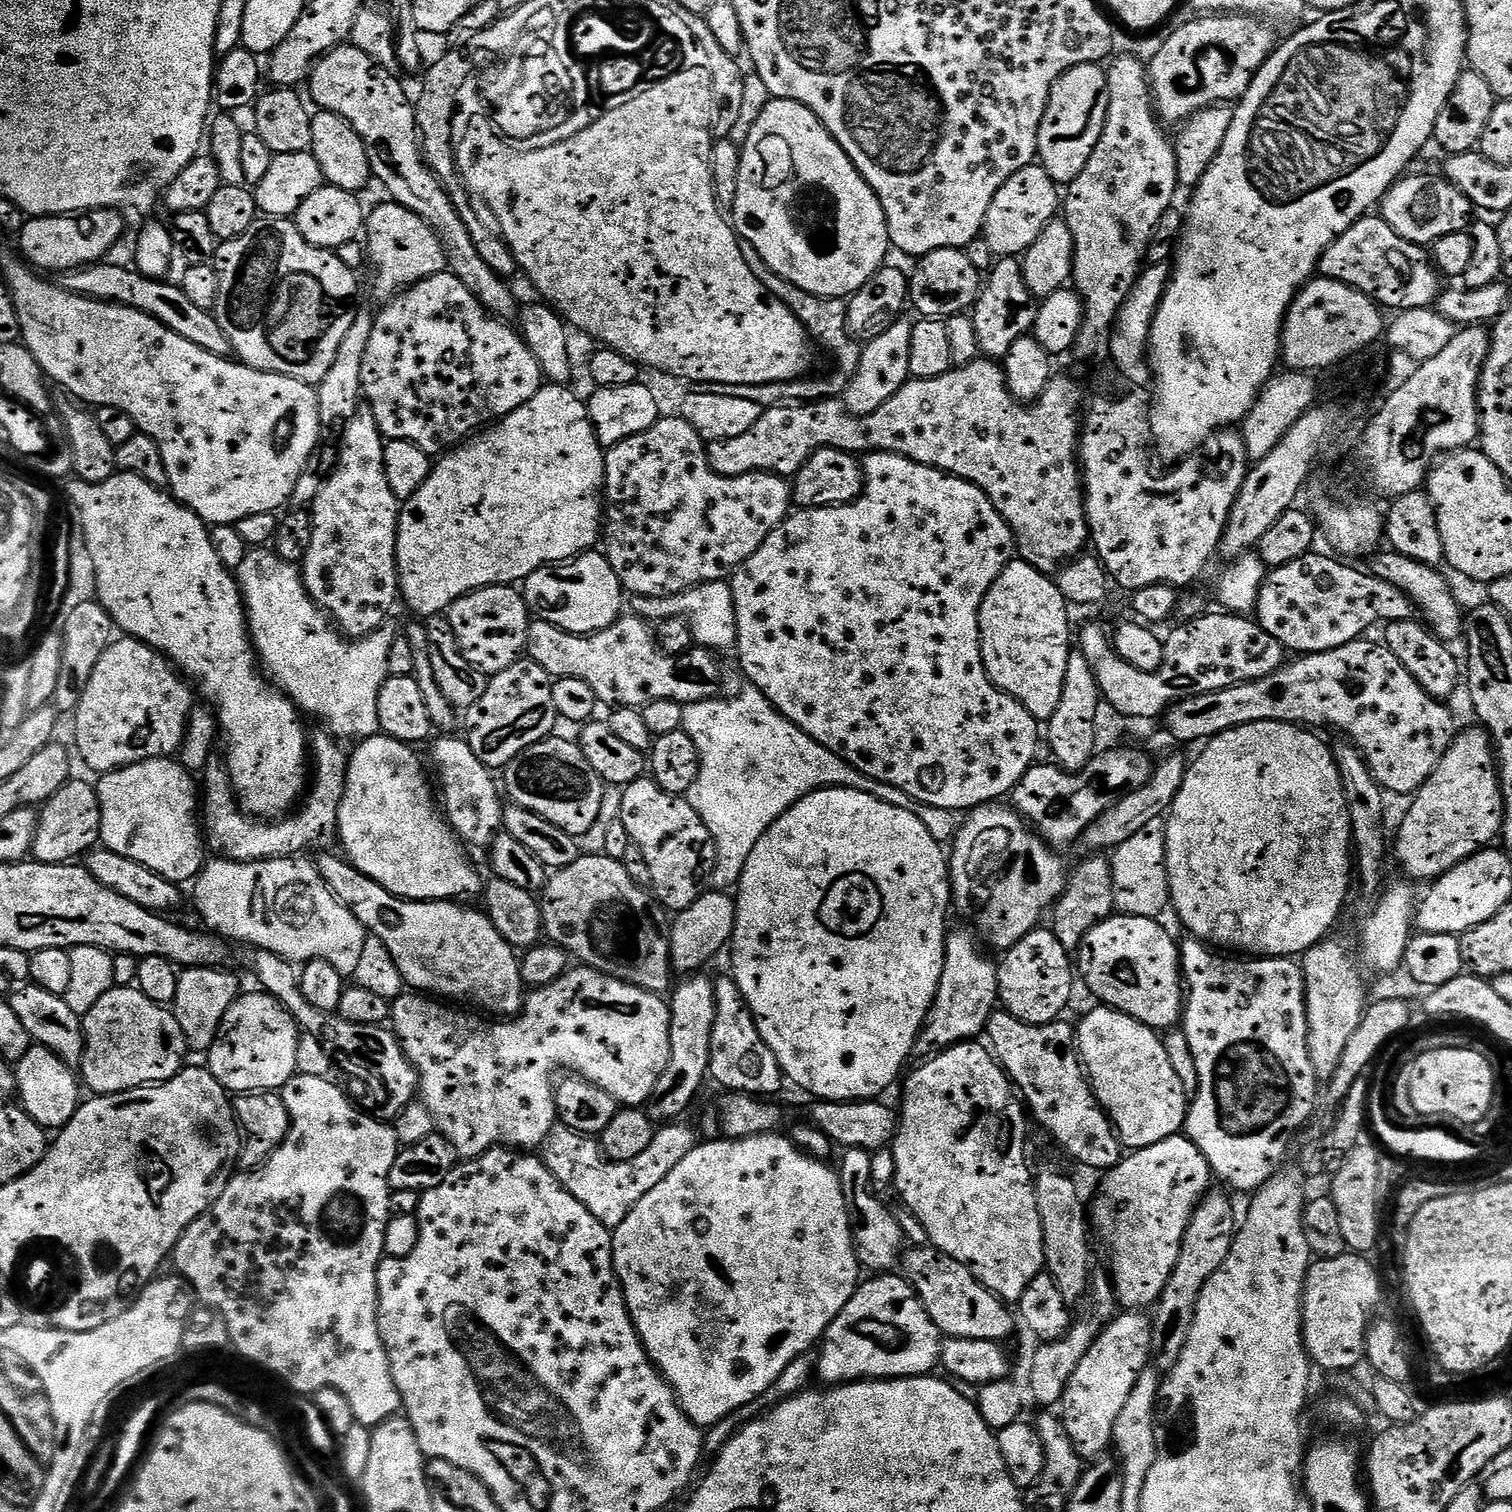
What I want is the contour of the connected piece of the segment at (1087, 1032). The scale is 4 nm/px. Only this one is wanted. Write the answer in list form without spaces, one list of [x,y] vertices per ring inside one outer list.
[[[1096,1006],[1093,1012],[1088,1012],[1080,1020],[1080,1025],[1077,1023],[1074,1028],[1076,1034],[1076,1050],[1080,1053],[1080,1063],[1084,1065],[1084,1071],[1087,1075],[1088,1082],[1092,1086],[1092,1092],[1096,1095],[1096,1100],[1105,1112],[1108,1113],[1112,1124],[1116,1131],[1120,1134],[1121,1143],[1127,1149],[1135,1150],[1145,1148],[1146,1146],[1154,1146],[1154,1142],[1162,1142],[1166,1138],[1177,1135],[1183,1129],[1184,1119],[1188,1117],[1188,1105],[1190,1098],[1182,1090],[1182,1082],[1178,1082],[1178,1074],[1174,1074],[1174,1069],[1170,1067],[1170,1058],[1166,1058],[1166,1050],[1164,1049],[1164,1041],[1158,1035],[1157,1029],[1147,1028],[1142,1022],[1138,1022],[1134,1018],[1130,1018],[1126,1014],[1122,1014],[1117,1008],[1107,1006]]]

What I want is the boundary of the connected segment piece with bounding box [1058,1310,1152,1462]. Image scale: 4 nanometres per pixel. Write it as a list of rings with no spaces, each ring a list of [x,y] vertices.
[[[1121,1311],[1100,1329],[1100,1336],[1090,1350],[1086,1350],[1086,1358],[1078,1362],[1078,1370],[1074,1370],[1070,1382],[1066,1382],[1064,1396],[1059,1402],[1058,1415],[1081,1460],[1091,1462],[1113,1447],[1112,1435],[1118,1414],[1129,1401],[1138,1376],[1150,1366],[1151,1360],[1152,1321],[1143,1311]]]

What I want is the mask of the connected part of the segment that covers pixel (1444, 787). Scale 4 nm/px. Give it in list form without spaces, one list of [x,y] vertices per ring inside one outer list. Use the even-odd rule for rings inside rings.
[[[1475,727],[1476,728],[1468,728],[1465,732],[1464,729],[1457,731],[1456,736],[1452,739],[1452,744],[1442,758],[1442,762],[1438,762],[1434,774],[1411,797],[1410,803],[1412,803],[1412,805],[1409,806],[1408,813],[1405,814],[1404,821],[1400,824],[1400,829],[1394,832],[1394,860],[1396,856],[1397,862],[1400,863],[1401,870],[1404,871],[1406,875],[1413,876],[1413,878],[1408,877],[1413,881],[1424,880],[1423,882],[1431,882],[1439,877],[1445,876],[1455,864],[1460,864],[1466,858],[1470,858],[1474,855],[1475,852],[1479,852],[1480,849],[1489,847],[1500,835],[1500,827],[1502,826],[1502,818],[1504,817],[1504,799],[1500,793],[1500,774],[1496,771],[1496,754],[1489,741],[1488,733],[1484,731],[1483,727]]]

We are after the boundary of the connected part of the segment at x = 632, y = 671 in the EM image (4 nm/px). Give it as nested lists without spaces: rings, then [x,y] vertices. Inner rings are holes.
[[[635,614],[621,615],[619,620],[615,620],[606,630],[601,632],[595,632],[592,636],[579,636],[578,634],[570,634],[569,632],[563,632],[558,626],[554,626],[550,622],[541,620],[539,618],[533,619],[528,625],[528,646],[526,649],[527,659],[538,662],[538,666],[542,666],[542,670],[546,670],[554,678],[582,678],[596,695],[597,701],[601,705],[612,704],[613,709],[618,708],[638,708],[644,709],[644,707],[650,702],[658,702],[659,700],[673,700],[679,704],[696,704],[700,700],[711,700],[721,695],[720,687],[724,684],[724,668],[720,665],[720,660],[715,651],[711,648],[702,648],[699,646],[693,647],[692,651],[686,656],[668,656],[660,649],[658,642],[656,641],[656,633],[653,625],[649,621],[645,620],[642,616]]]

